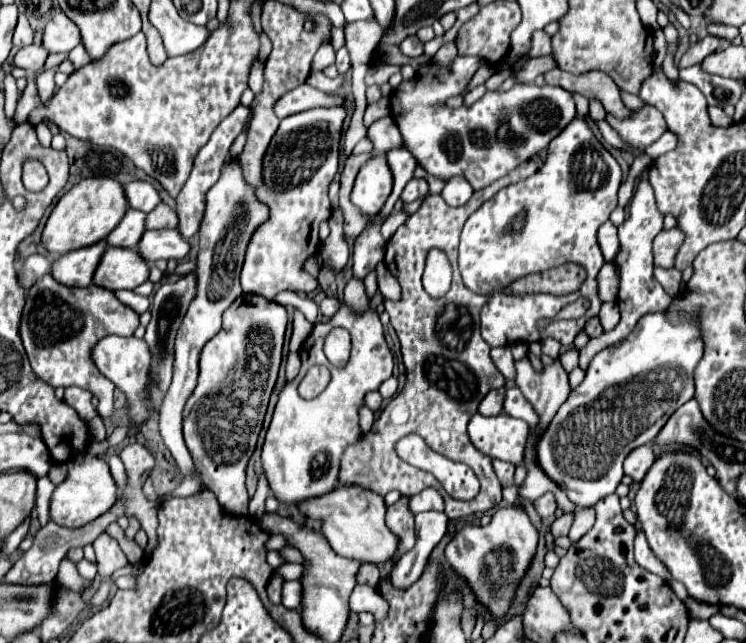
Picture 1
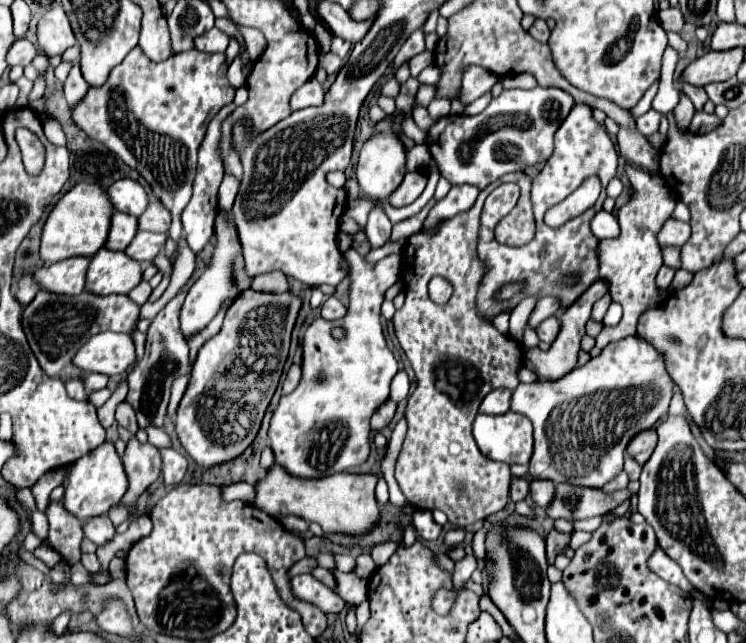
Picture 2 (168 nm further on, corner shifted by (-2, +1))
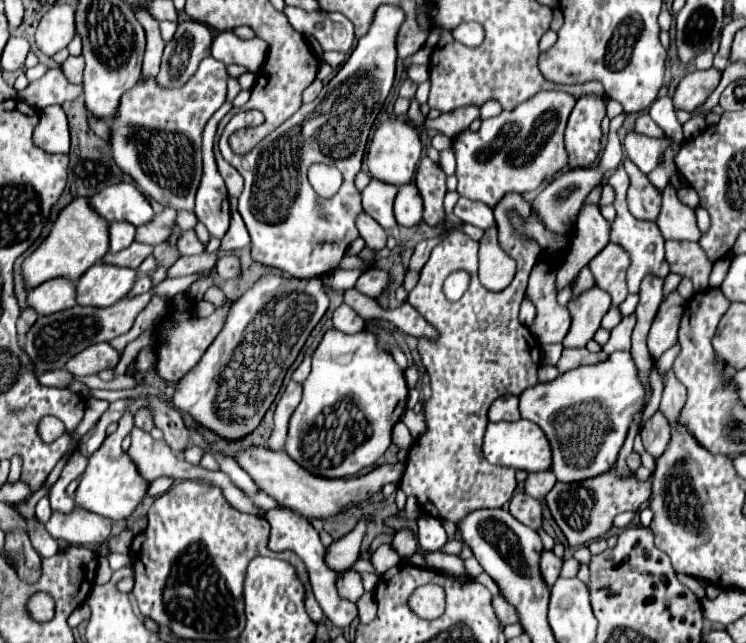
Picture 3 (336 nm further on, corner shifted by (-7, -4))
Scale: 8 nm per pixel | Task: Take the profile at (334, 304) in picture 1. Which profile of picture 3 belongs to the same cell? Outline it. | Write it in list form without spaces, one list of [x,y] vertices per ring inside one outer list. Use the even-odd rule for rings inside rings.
[[[340,305],[336,311],[334,311],[334,317],[332,317],[332,323],[338,331],[342,333],[358,333],[364,329],[364,319],[348,305]]]

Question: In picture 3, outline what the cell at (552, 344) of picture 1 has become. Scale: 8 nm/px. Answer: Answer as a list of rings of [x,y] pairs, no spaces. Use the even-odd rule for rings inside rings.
[[[536,263],[530,273],[528,297],[536,305],[532,335],[542,343],[562,343],[570,329],[570,313],[556,301],[556,269],[550,263]]]

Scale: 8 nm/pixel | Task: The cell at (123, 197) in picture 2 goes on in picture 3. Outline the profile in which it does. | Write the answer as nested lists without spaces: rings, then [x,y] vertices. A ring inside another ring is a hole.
[[[116,183],[114,187],[106,187],[92,195],[88,203],[108,223],[126,221],[134,227],[140,227],[154,217],[148,199],[130,183]]]

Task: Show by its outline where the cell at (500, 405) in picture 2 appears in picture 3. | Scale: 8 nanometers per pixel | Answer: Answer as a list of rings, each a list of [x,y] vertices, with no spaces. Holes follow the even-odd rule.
[[[506,395],[506,397],[496,399],[488,411],[488,417],[490,421],[518,421],[520,419],[518,397]]]

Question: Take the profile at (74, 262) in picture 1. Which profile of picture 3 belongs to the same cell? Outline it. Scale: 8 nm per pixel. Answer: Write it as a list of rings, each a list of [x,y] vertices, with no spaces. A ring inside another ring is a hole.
[[[52,279],[28,293],[28,307],[32,307],[38,315],[52,315],[76,305],[74,299],[76,285],[68,279]]]

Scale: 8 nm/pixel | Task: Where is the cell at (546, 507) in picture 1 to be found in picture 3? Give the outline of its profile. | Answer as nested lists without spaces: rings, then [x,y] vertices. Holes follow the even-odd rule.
[[[540,471],[540,473],[530,473],[524,481],[524,493],[534,497],[534,499],[544,499],[546,493],[554,487],[556,479],[552,471]]]

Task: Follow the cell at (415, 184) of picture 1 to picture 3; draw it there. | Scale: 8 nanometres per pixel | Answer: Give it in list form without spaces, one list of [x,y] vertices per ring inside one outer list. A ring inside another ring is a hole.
[[[406,183],[406,187],[398,189],[394,201],[394,217],[398,225],[414,227],[422,223],[422,197],[414,183]]]

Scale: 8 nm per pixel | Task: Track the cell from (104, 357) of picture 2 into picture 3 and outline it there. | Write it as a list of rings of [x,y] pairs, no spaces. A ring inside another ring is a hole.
[[[96,343],[86,347],[80,355],[74,355],[66,363],[66,371],[72,375],[96,375],[102,369],[114,369],[118,353],[108,343]]]

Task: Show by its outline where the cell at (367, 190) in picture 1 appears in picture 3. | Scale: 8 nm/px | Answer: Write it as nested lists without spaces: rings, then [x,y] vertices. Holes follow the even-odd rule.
[[[390,117],[378,125],[378,129],[372,137],[370,151],[368,151],[368,167],[370,167],[372,177],[400,187],[400,185],[406,185],[412,181],[420,155],[422,155],[420,133],[408,121],[404,121],[400,117]]]

